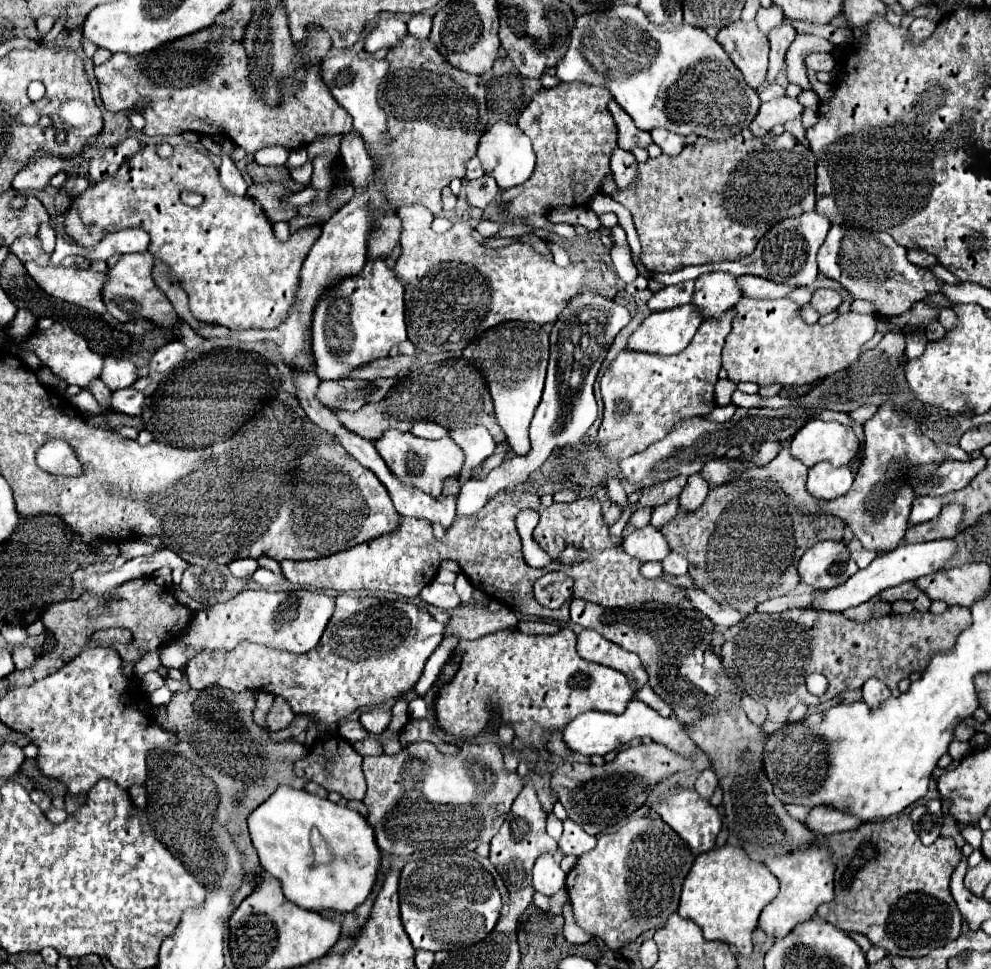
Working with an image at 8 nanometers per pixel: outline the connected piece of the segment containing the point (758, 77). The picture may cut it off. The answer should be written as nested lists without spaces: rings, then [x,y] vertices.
[[[736,20],[722,28],[716,36],[736,68],[744,74],[750,88],[758,90],[764,84],[768,70],[768,38],[758,30],[756,22]]]

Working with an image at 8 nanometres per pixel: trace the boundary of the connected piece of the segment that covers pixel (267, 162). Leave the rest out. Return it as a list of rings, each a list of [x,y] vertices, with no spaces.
[[[272,146],[258,150],[253,157],[258,164],[263,166],[282,166],[289,158],[289,150],[282,146]]]

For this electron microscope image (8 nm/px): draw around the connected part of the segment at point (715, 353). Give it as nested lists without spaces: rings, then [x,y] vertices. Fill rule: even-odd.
[[[730,308],[720,320],[702,322],[688,348],[676,356],[658,356],[658,354],[644,354],[632,350],[622,350],[616,356],[616,360],[608,366],[604,378],[600,380],[600,390],[604,396],[604,416],[602,416],[600,430],[596,434],[598,450],[604,454],[610,466],[618,464],[622,458],[642,452],[652,442],[658,442],[672,430],[672,426],[676,426],[676,422],[694,416],[704,416],[708,414],[708,410],[714,410],[716,406],[714,384],[718,382],[718,372],[720,372],[720,352],[724,346],[724,338],[730,334],[734,316],[736,310]]]

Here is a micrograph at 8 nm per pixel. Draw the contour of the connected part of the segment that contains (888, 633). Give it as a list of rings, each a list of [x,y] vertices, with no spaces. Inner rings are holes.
[[[950,606],[944,614],[932,614],[932,612],[910,612],[904,616],[884,616],[876,618],[870,622],[854,622],[844,618],[840,612],[824,612],[824,610],[786,610],[780,614],[760,614],[752,612],[738,624],[730,626],[724,630],[724,646],[720,652],[720,662],[728,676],[736,682],[736,686],[752,696],[754,700],[762,702],[768,708],[768,722],[764,732],[776,732],[780,726],[786,722],[789,712],[796,704],[822,704],[832,700],[834,696],[846,692],[846,690],[856,690],[862,688],[862,684],[868,678],[878,678],[882,680],[890,690],[898,688],[900,676],[902,680],[908,678],[912,672],[924,672],[930,658],[938,652],[952,650],[956,644],[956,638],[962,634],[972,624],[972,614],[968,608],[962,606]],[[906,650],[916,650],[918,654],[904,654]],[[818,672],[828,678],[828,688],[822,696],[814,696],[806,692],[806,676]]]

